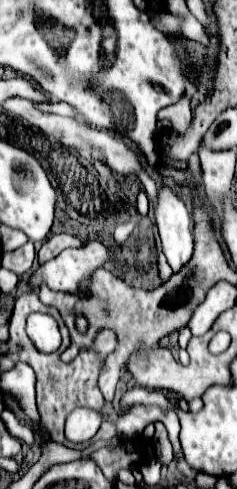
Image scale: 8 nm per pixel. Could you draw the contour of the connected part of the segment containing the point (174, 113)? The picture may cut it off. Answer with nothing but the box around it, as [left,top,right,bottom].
[158,95,192,135]

